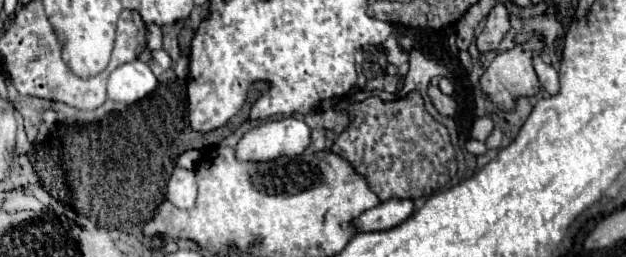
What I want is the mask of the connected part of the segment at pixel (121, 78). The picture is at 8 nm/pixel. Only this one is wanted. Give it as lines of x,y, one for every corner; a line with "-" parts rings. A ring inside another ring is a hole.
140,59
116,67
108,79
108,97
120,103
134,103
156,89
158,81

